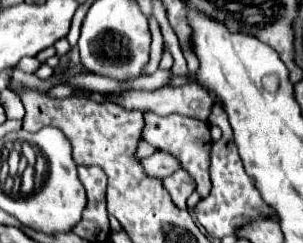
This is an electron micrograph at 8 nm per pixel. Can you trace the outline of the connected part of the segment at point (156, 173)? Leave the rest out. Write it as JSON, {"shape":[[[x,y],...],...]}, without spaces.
{"shape":[[[153,153],[147,159],[141,159],[143,163],[143,171],[155,179],[165,179],[167,175],[173,175],[181,165],[175,157],[171,157],[169,153]]]}

